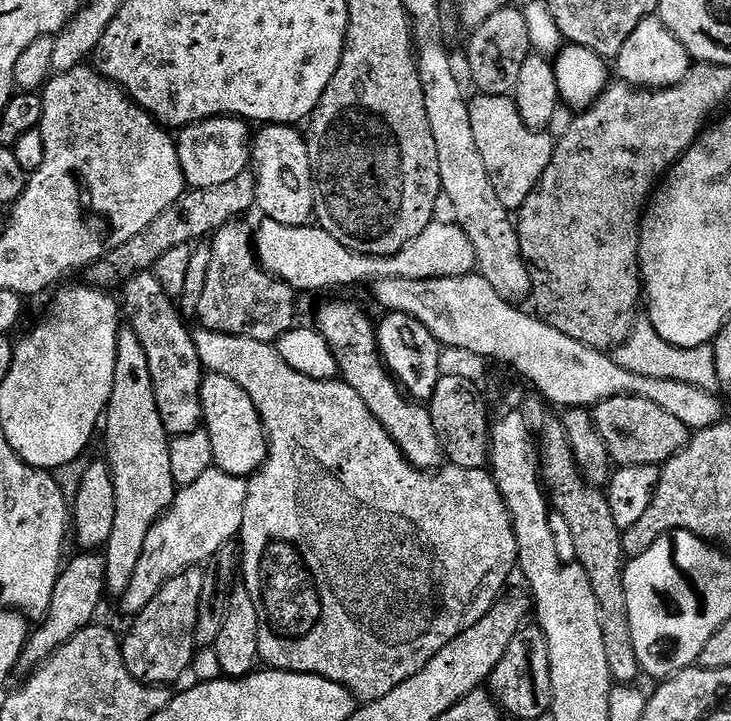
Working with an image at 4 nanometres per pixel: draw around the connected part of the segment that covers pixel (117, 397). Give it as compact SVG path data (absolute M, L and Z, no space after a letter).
M121 327L116 337L116 365L114 366L114 390L110 394L110 402L106 419L102 424L102 436L108 439L108 457L106 463L114 478L114 530L110 530L110 538L102 549L106 566L105 589L114 596L123 595L134 567L142 558L142 546L146 546L146 534L172 505L178 491L174 482L174 474L170 474L170 437L162 426L162 418L158 414L158 402L154 402L154 386L150 382L150 364L146 362L146 352L140 342L140 335L135 327Z

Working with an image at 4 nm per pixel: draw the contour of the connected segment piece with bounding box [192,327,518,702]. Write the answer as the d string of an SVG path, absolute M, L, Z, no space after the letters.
M197 327L192 332L192 341L198 350L200 365L204 367L205 373L222 374L222 378L230 378L230 382L238 382L238 386L242 386L242 390L246 390L246 394L250 394L250 402L254 402L254 406L264 423L264 432L268 436L268 460L256 471L255 476L248 480L246 506L242 510L242 526L240 527L238 537L238 548L242 553L242 585L249 592L250 598L254 602L254 607L258 612L259 659L263 662L265 660L268 663L265 665L272 670L279 670L281 672L309 672L312 676L321 676L327 680L338 682L346 690L350 690L357 701L360 702L386 698L386 694L390 694L390 690L394 690L394 686L402 686L402 682L406 682L406 678L414 678L414 674L418 674L418 670L422 670L422 666L426 666L426 662L430 662L430 658L434 658L434 654L438 654L438 650L442 650L442 646L454 642L454 638L458 638L458 634L470 630L470 626L474 626L474 622L481 620L495 606L496 601L500 599L505 589L509 587L507 584L508 579L512 576L512 571L514 573L517 571L518 542L514 534L510 510L494 482L491 471L482 468L459 468L453 464L448 464L439 470L421 470L414 467L404 457L402 450L398 450L394 438L390 438L390 434L386 434L382 422L378 422L378 418L374 418L374 414L370 414L369 408L366 407L366 402L362 402L362 398L358 398L358 394L354 394L354 390L350 390L350 386L344 383L343 379L315 380L306 374L302 374L298 370L294 370L294 366L286 366L286 361L282 358L279 347L263 344L262 342L254 342L250 338L242 338L241 336L211 332L202 327Z

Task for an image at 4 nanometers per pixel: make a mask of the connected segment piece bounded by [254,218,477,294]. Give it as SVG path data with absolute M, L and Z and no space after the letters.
M267 218L261 219L261 221L261 224L255 225L254 228L254 247L260 265L271 276L276 276L282 282L286 282L300 294L324 292L327 288L348 288L351 284L366 283L365 285L367 285L382 278L433 280L447 276L471 276L477 271L474 246L470 242L470 238L466 238L464 231L455 222L447 222L448 224L434 222L430 226L426 226L426 230L422 230L422 234L418 234L418 238L406 242L404 249L393 256L367 256L342 246L342 242L338 242L338 238L326 234L326 230L319 226L299 228L298 226L282 226L282 222L274 222Z

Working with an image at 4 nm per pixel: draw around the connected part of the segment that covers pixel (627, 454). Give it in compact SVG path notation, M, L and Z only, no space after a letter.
M619 396L603 400L602 403L595 405L593 409L593 420L599 433L602 434L603 441L606 442L608 455L615 465L624 467L626 465L663 465L674 454L681 452L689 443L692 437L691 429L684 423L675 418L674 414L669 414L662 407L654 402L637 396Z

